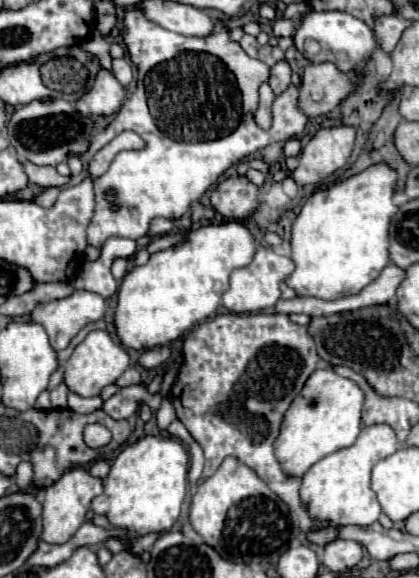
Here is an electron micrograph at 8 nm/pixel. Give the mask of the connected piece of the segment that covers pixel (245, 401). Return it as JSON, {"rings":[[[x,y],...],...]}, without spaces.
{"rings":[[[218,314],[200,326],[196,326],[184,338],[184,362],[178,372],[178,380],[172,386],[168,398],[176,408],[178,420],[188,428],[192,438],[200,444],[206,456],[204,478],[214,474],[226,456],[234,456],[256,470],[256,474],[274,490],[298,516],[302,532],[316,530],[322,522],[312,520],[306,504],[300,500],[300,478],[288,476],[278,458],[274,456],[274,442],[280,434],[280,424],[290,402],[298,396],[308,376],[316,370],[320,358],[316,354],[316,344],[304,326],[298,326],[288,320],[286,314]]]}

